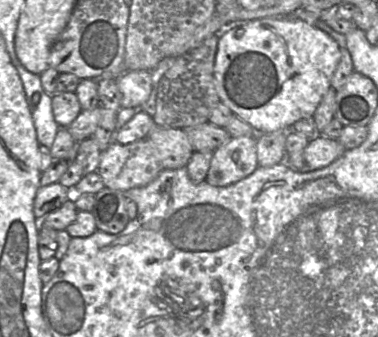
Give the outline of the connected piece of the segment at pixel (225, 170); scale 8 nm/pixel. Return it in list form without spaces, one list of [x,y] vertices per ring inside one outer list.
[[[257,135],[231,138],[214,150],[205,182],[226,187],[251,175],[258,167]]]

